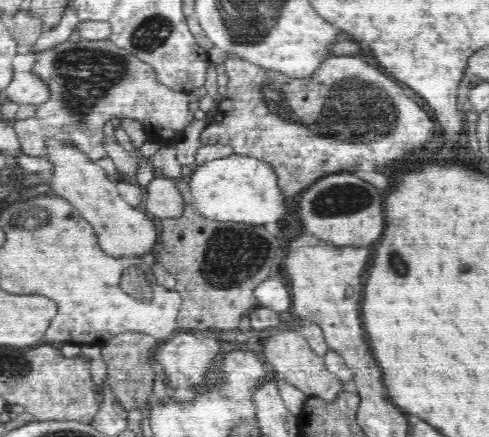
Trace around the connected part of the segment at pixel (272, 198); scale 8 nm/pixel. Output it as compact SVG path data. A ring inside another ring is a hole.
M231 154L194 167L189 182L199 212L221 222L267 224L285 216L287 203L271 164L251 156Z

